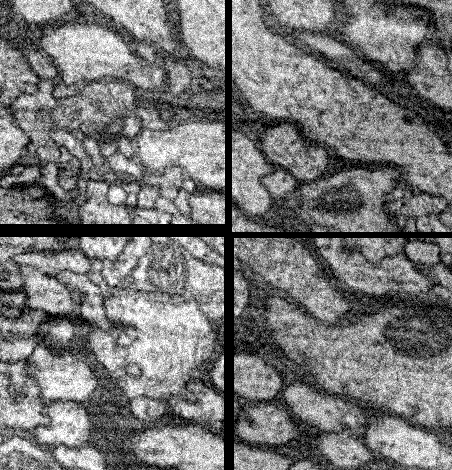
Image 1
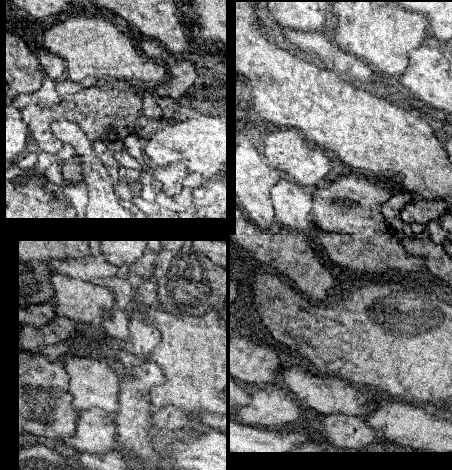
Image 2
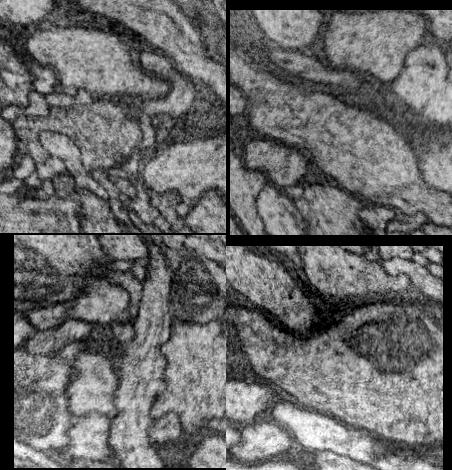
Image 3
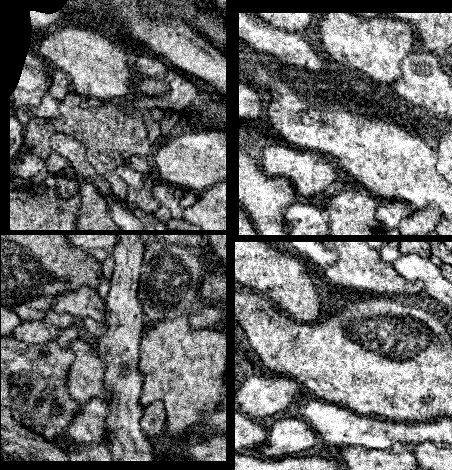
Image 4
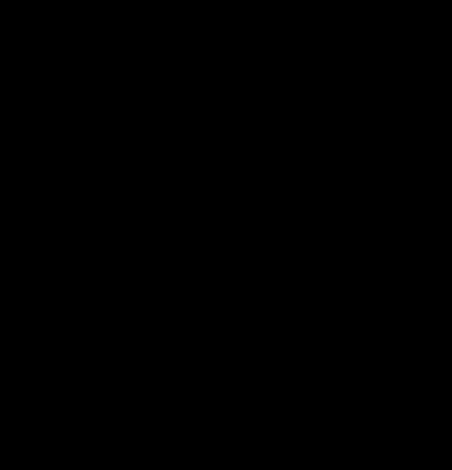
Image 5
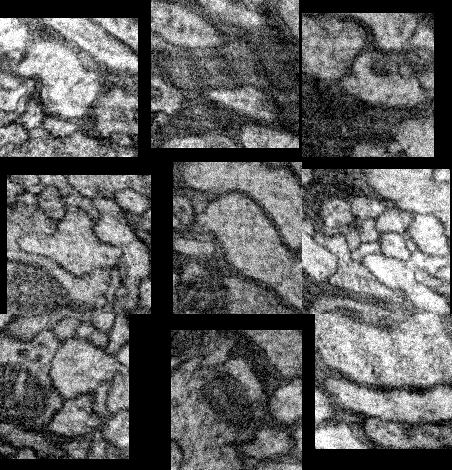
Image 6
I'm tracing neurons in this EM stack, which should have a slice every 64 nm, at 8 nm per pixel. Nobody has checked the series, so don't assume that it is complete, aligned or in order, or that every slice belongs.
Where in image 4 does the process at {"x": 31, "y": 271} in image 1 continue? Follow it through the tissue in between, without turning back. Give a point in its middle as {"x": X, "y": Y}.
{"x": 86, "y": 303}

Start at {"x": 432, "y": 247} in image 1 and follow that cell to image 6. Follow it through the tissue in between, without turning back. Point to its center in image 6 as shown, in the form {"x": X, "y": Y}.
{"x": 393, "y": 246}

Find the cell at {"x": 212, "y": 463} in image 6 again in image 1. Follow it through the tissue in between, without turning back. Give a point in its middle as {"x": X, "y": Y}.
{"x": 174, "y": 340}

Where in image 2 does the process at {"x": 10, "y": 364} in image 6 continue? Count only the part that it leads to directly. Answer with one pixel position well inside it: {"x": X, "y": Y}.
{"x": 34, "y": 394}

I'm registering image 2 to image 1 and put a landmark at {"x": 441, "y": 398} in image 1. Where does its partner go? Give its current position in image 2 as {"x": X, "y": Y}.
{"x": 436, "y": 376}

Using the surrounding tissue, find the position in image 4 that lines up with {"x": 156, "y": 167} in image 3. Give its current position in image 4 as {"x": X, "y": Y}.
{"x": 165, "y": 154}

